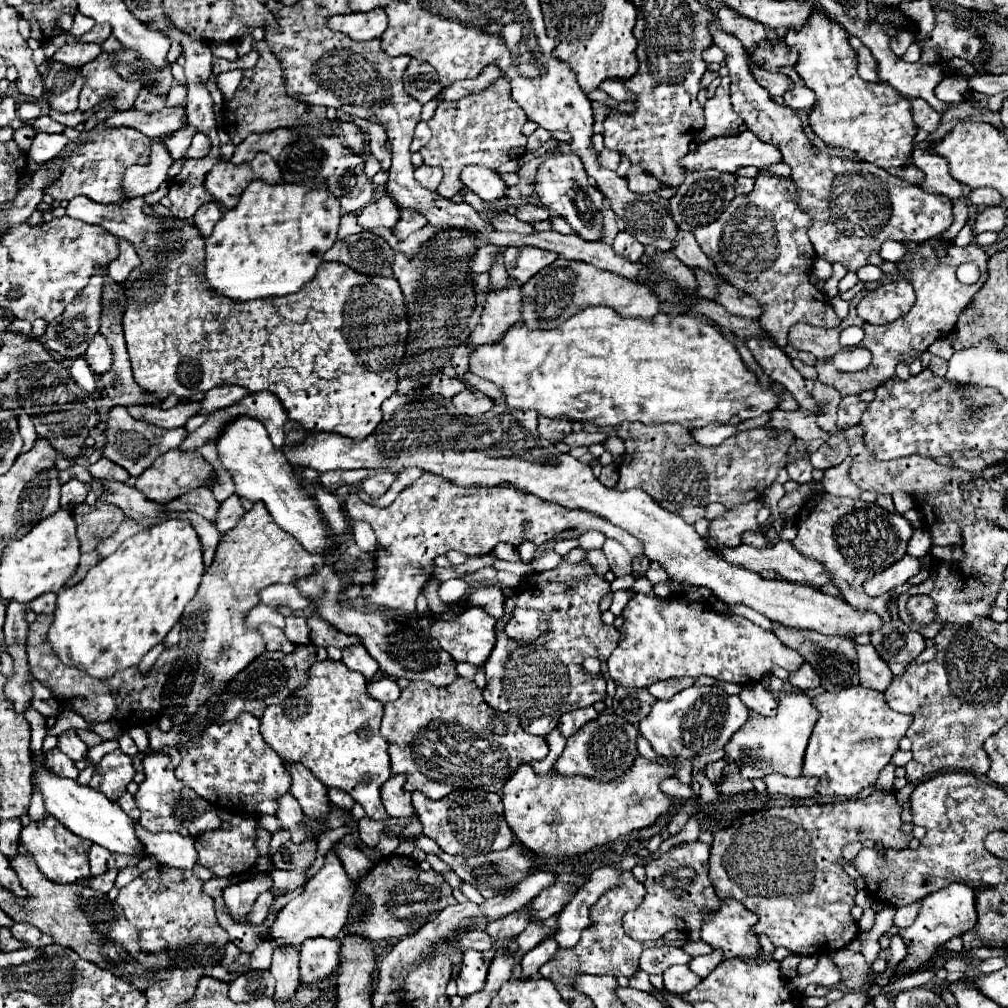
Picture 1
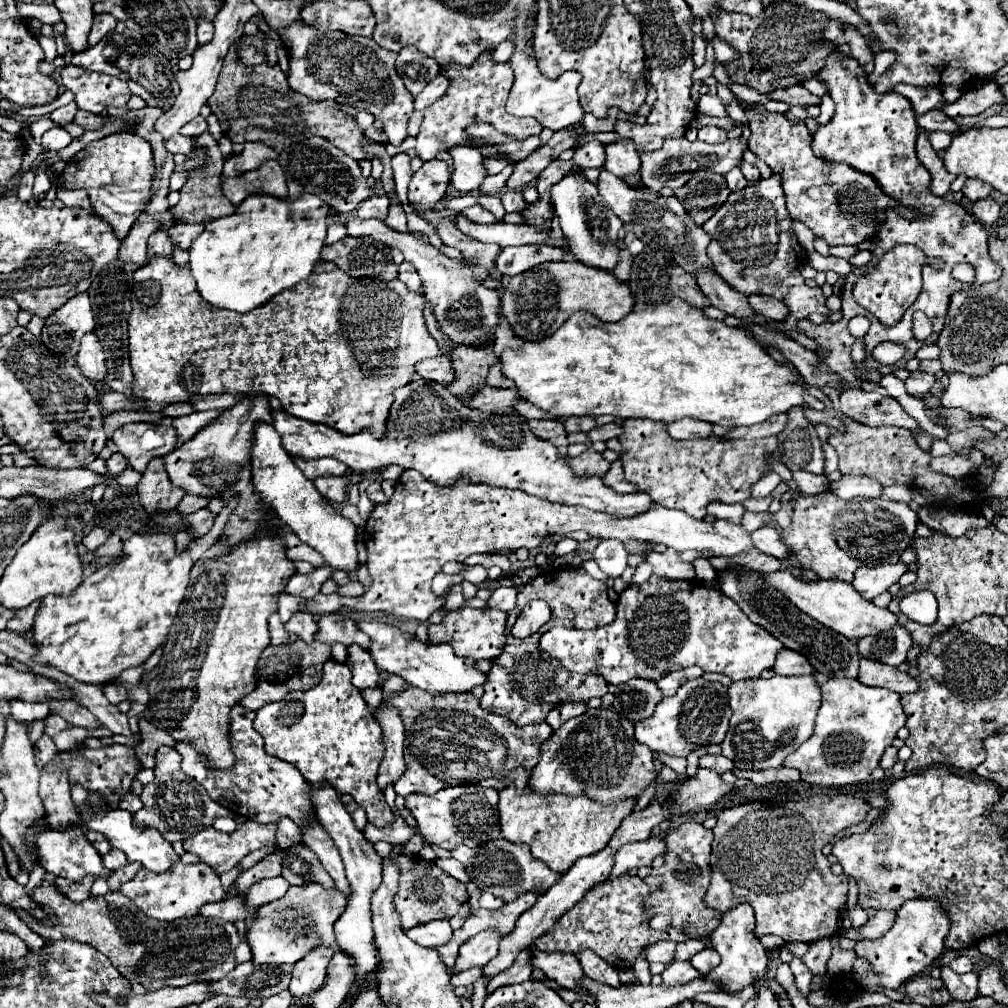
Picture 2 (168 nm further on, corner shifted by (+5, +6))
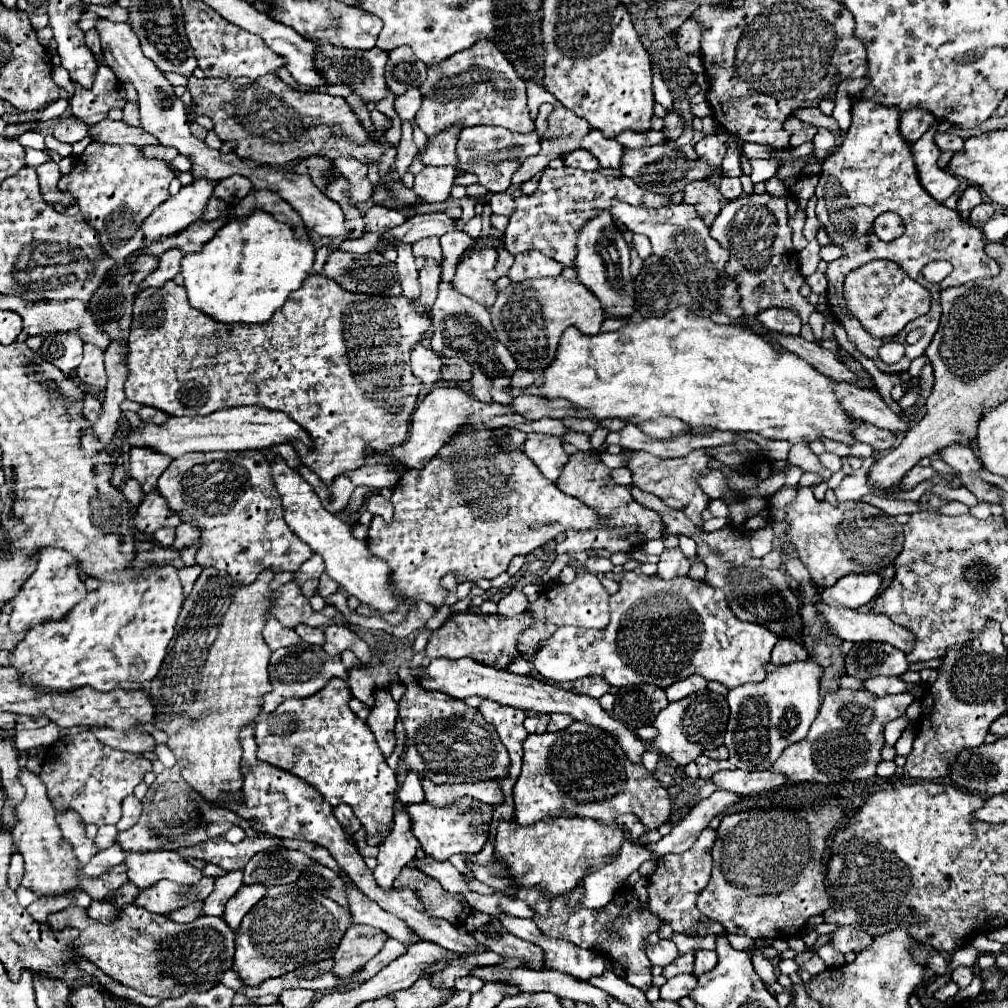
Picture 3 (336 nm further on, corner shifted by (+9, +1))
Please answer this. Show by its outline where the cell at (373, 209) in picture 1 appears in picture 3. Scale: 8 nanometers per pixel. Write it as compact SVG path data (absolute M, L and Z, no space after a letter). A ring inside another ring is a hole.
M372 206L364 214L366 232L374 232L374 234L384 234L386 230L394 226L400 226L404 220L406 220L404 214L400 214L398 210L386 208L386 206Z

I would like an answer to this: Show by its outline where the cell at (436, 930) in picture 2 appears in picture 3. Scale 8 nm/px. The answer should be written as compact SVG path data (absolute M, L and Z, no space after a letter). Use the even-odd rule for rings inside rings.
M388 938L388 942L384 944L384 948L382 948L382 950L380 950L380 952L378 952L378 954L376 954L376 956L364 966L364 970L360 970L360 974L356 974L356 982L346 982L344 988L348 988L348 986L358 986L358 982L372 978L372 974L376 974L380 968L388 966L396 956L404 954L404 950L408 950L406 944Z

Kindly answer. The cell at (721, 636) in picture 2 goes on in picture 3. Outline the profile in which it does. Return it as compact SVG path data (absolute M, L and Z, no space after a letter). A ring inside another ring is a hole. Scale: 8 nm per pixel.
M626 572L622 582L620 582L620 590L610 598L610 622L604 630L584 630L584 628L576 628L576 626L560 626L552 638L548 638L538 650L536 654L532 656L532 664L534 668L548 680L554 680L554 682L568 682L568 680L578 680L578 678L584 678L584 676L602 676L606 682L610 682L610 686L628 686L628 684L656 684L660 688L666 688L670 686L672 682L678 682L686 676L692 676L692 674L698 674L706 680L716 680L720 684L724 684L726 688L736 688L740 684L746 684L746 682L762 682L766 678L766 670L764 666L770 662L770 652L772 652L772 646L776 646L776 636L774 634L768 634L768 630L764 630L764 626L756 626L752 622L740 622L734 612L728 608L726 604L726 598L724 598L724 592L718 590L718 588L712 588L708 586L706 582L702 580L692 580L688 576L684 578L676 578L674 582L672 580L662 580L660 576L646 576L646 574L636 574L636 572Z

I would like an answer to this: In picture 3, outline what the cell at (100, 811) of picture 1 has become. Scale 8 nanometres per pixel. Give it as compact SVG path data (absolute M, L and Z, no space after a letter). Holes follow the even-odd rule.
M124 852L128 878L138 888L148 888L158 880L174 880L178 884L192 884L202 878L202 872L190 866L178 852Z

